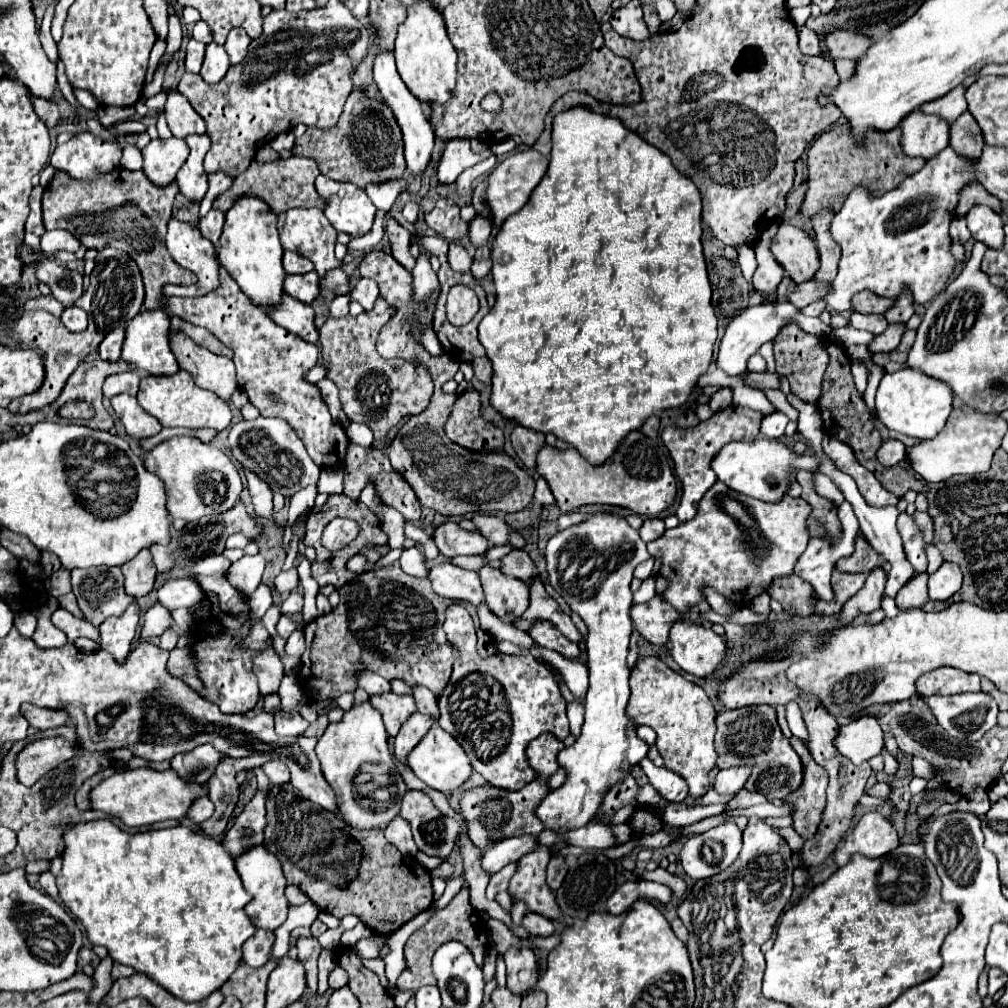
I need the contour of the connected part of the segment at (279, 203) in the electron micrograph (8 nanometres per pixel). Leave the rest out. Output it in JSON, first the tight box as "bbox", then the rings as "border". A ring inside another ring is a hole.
{"bbox":[213,156,325,214],"border":[[[291,156],[287,160],[275,160],[269,164],[259,164],[253,160],[249,170],[245,170],[245,174],[239,174],[235,178],[235,184],[227,192],[223,192],[215,198],[213,208],[227,212],[233,206],[233,202],[237,198],[241,198],[243,194],[261,198],[275,214],[281,214],[289,208],[325,208],[325,200],[317,194],[317,190],[313,186],[317,176],[319,176],[319,168],[317,168],[317,162],[311,158]]]}

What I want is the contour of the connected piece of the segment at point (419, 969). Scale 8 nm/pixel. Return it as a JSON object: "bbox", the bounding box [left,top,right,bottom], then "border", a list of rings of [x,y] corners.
{"bbox":[399,888,487,990],"border":[[[461,888],[459,894],[455,894],[455,898],[441,910],[433,912],[433,916],[429,918],[429,922],[425,926],[421,926],[417,932],[411,934],[411,938],[405,944],[405,958],[407,958],[407,968],[403,970],[403,974],[399,976],[399,986],[401,990],[407,988],[421,988],[425,984],[433,984],[433,972],[431,972],[431,958],[437,950],[437,946],[449,942],[449,940],[457,940],[463,942],[469,952],[473,954],[477,966],[483,966],[483,958],[485,958],[485,948],[487,948],[487,928],[483,924],[483,920],[479,918],[477,910],[469,904],[469,890]]]}

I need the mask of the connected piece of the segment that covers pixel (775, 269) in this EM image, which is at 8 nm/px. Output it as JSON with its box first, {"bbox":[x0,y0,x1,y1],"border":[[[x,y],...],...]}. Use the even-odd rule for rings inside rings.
{"bbox":[751,224,783,294],"border":[[[775,224],[769,226],[761,234],[761,238],[757,240],[757,244],[755,244],[755,254],[757,254],[759,268],[755,270],[753,280],[751,280],[751,284],[753,284],[755,290],[763,290],[763,292],[771,292],[771,294],[775,292],[777,284],[783,278],[783,270],[781,270],[781,266],[777,264],[777,260],[773,258],[771,250],[769,250],[773,234],[775,234]]]}

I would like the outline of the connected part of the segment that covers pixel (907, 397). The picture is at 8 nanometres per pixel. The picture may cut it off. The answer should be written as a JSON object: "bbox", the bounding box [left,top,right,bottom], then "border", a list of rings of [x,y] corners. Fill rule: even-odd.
{"bbox":[877,368,953,438],"border":[[[901,368],[893,374],[885,374],[877,388],[877,404],[879,420],[889,428],[903,432],[913,438],[935,438],[937,432],[945,426],[951,410],[953,410],[953,390],[935,378],[923,376],[913,368]]]}

